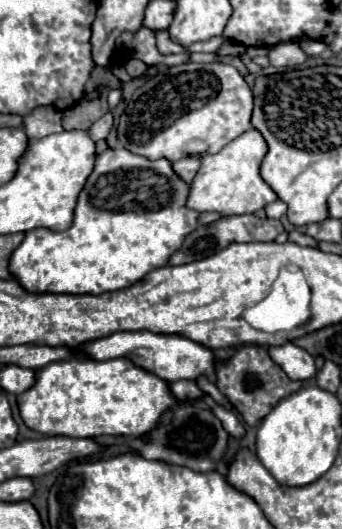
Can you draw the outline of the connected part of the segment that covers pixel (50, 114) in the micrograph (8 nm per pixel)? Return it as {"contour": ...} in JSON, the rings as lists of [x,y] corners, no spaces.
{"contour":[[[54,107],[34,109],[24,117],[24,131],[30,139],[40,139],[50,133],[60,133],[62,131],[60,111]]]}

